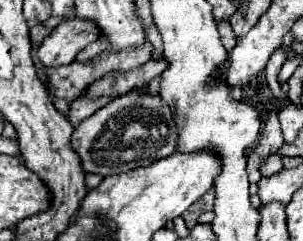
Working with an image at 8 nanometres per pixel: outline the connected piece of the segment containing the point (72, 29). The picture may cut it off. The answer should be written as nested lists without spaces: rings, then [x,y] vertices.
[[[75,18],[53,28],[53,32],[41,42],[37,56],[43,66],[57,68],[63,64],[71,64],[77,52],[83,50],[93,40],[95,40],[95,28]]]

